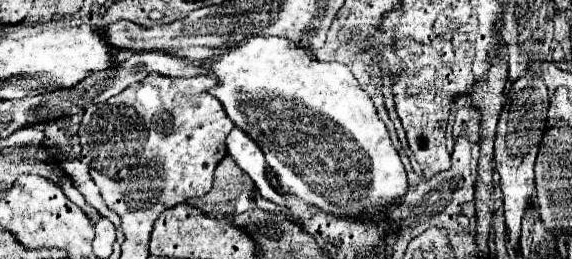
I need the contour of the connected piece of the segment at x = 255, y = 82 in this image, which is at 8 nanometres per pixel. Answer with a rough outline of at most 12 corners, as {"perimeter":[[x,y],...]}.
{"perimeter":[[283,37],[209,57],[283,191],[379,215],[405,167],[349,67]]}

